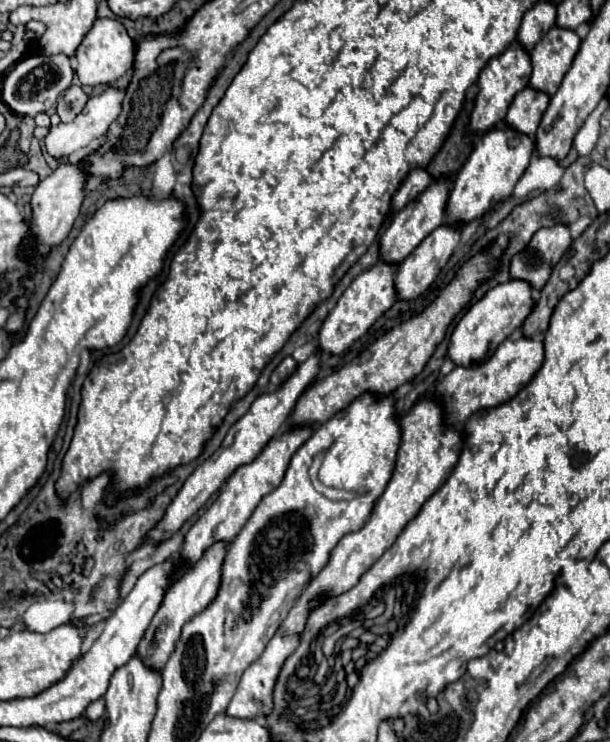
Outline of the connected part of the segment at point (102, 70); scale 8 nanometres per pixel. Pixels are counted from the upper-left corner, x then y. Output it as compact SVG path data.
M99 18L83 38L81 46L75 50L75 72L81 80L81 84L87 84L91 88L95 86L111 86L117 82L125 72L133 68L133 54L135 54L135 42L127 34L121 22L111 18Z

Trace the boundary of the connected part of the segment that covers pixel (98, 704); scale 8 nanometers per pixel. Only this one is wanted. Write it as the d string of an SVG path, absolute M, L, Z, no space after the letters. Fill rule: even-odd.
M99 698L87 706L87 718L89 720L99 720L103 712L105 712L105 700L103 698Z

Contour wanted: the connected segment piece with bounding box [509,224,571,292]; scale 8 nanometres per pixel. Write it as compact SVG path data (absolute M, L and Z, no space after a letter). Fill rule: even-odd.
M559 224L553 228L537 230L529 246L511 258L511 280L529 282L529 286L533 286L533 292L539 292L547 284L553 266L561 260L569 246L571 236L567 226Z

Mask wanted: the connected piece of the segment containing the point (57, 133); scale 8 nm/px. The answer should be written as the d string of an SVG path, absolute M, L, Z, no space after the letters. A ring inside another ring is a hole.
M107 88L103 94L91 98L85 106L85 110L69 124L57 124L57 126L51 126L49 128L49 134L45 136L45 150L47 154L51 154L53 158L69 158L71 154L79 152L81 148L93 144L95 140L99 140L101 136L105 136L107 132L107 126L117 120L121 113L121 102L123 100L123 90L117 90L117 88Z

